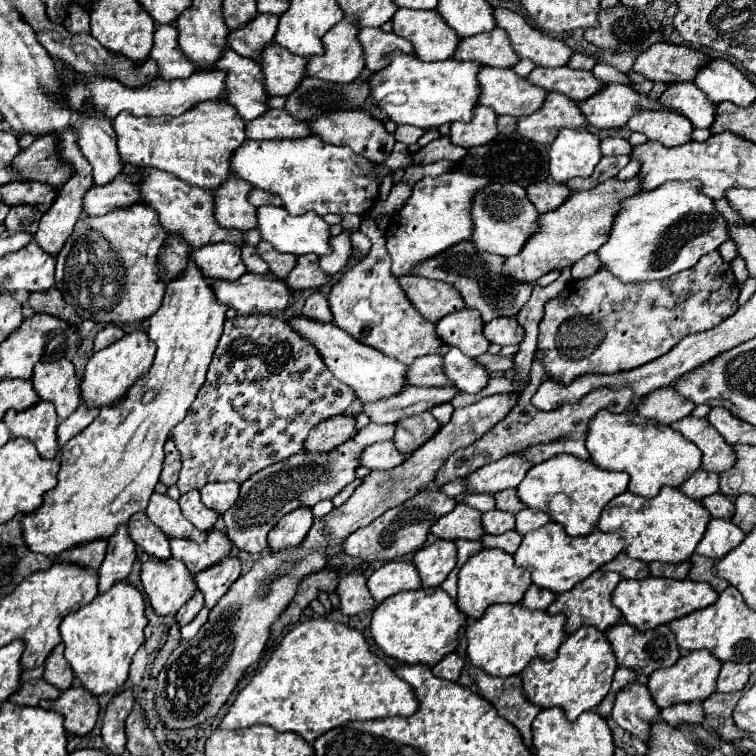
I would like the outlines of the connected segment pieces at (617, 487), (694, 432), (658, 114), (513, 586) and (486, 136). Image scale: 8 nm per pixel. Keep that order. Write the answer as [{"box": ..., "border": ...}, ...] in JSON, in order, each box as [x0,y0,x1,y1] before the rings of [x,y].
[{"box":[517,455,629,537],"border":[[[557,455],[549,461],[531,467],[529,475],[525,475],[517,491],[527,507],[545,511],[551,517],[551,521],[561,523],[571,537],[579,537],[595,531],[603,507],[613,497],[625,493],[627,483],[629,475],[625,473],[603,471],[595,463],[577,459],[573,455]]]},{"box":[671,417,735,473],"border":[[[687,417],[681,419],[681,423],[671,425],[675,431],[685,435],[689,441],[693,441],[703,451],[703,469],[721,473],[733,467],[735,463],[735,451],[731,445],[717,433],[717,429],[707,421],[699,417]]]},{"box":[627,111,692,147],"border":[[[641,111],[629,119],[627,127],[631,131],[647,135],[649,141],[663,143],[665,147],[685,145],[692,140],[691,121],[680,114],[668,111]]]},{"box":[457,549,531,619],"border":[[[483,549],[471,555],[457,575],[457,607],[471,619],[479,619],[483,611],[493,603],[521,603],[525,591],[531,585],[531,575],[523,567],[517,567],[513,555],[501,549]]]},{"box":[451,105,497,147],"border":[[[479,105],[475,117],[469,123],[451,125],[451,143],[459,147],[485,145],[497,137],[497,113],[491,107]]]}]

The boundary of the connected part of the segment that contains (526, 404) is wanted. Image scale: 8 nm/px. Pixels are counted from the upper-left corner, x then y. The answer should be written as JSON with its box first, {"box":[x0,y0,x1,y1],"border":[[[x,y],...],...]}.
{"box":[421,359,633,491],"border":[[[533,359],[533,367],[531,367],[531,373],[535,371],[535,375],[531,375],[531,383],[529,387],[521,393],[521,399],[517,403],[517,407],[505,417],[501,419],[491,431],[487,431],[479,441],[471,443],[469,447],[463,447],[459,451],[455,451],[443,465],[441,469],[437,471],[435,479],[429,481],[421,491],[439,491],[445,483],[449,481],[455,481],[459,477],[465,477],[473,471],[477,471],[479,467],[487,465],[487,463],[493,463],[493,461],[499,461],[511,453],[517,453],[525,447],[533,447],[537,443],[549,443],[549,441],[555,441],[555,439],[561,439],[561,437],[569,437],[571,433],[579,431],[579,433],[587,433],[587,427],[589,427],[589,419],[593,419],[593,415],[597,415],[597,411],[601,409],[609,409],[611,413],[623,413],[629,403],[633,401],[633,393],[631,393],[631,387],[625,385],[621,389],[611,389],[611,387],[603,387],[603,389],[597,389],[593,391],[591,395],[587,395],[583,401],[573,404],[563,404],[559,408],[550,411],[543,412],[537,411],[533,405],[531,405],[531,395],[529,395],[529,389],[535,389],[539,383],[541,383],[541,375],[543,375],[543,367],[541,367],[541,359]]]}

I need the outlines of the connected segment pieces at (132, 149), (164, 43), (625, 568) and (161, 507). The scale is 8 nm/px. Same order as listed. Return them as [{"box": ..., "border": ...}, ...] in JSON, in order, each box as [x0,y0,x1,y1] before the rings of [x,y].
[{"box":[113,101,245,191],"border":[[[205,101],[177,117],[135,117],[131,113],[119,113],[113,119],[117,133],[117,145],[121,159],[137,167],[157,167],[173,173],[189,185],[215,191],[221,181],[233,175],[231,155],[243,145],[245,121],[233,111],[227,101]]]},{"box":[151,25,197,79],"border":[[[159,25],[155,31],[155,45],[151,49],[151,59],[159,65],[161,79],[183,79],[197,71],[195,63],[185,59],[177,43],[177,29],[173,25]]]},{"box":[601,553,649,579],"border":[[[627,553],[617,555],[617,559],[605,563],[605,567],[601,567],[603,571],[617,571],[623,579],[645,579],[649,577],[649,565],[631,559]]]},{"box":[145,493,207,543],"border":[[[153,493],[145,513],[169,539],[191,539],[191,541],[197,541],[197,543],[203,543],[207,539],[207,533],[195,529],[183,517],[179,503],[169,499],[167,495]]]}]

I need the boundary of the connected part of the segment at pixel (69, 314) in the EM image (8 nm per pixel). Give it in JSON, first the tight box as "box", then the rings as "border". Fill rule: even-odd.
{"box":[29,287,81,331],"border":[[[53,287],[49,291],[39,291],[39,293],[31,293],[29,297],[29,307],[35,313],[47,313],[53,317],[59,317],[67,323],[71,323],[77,331],[81,329],[81,317],[73,311],[73,307],[69,307],[63,301],[63,295]]]}

